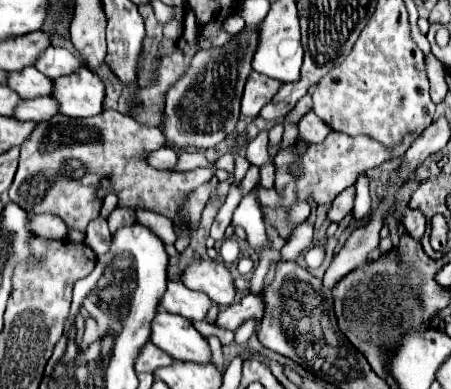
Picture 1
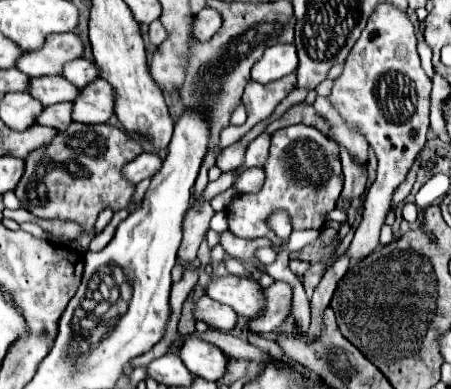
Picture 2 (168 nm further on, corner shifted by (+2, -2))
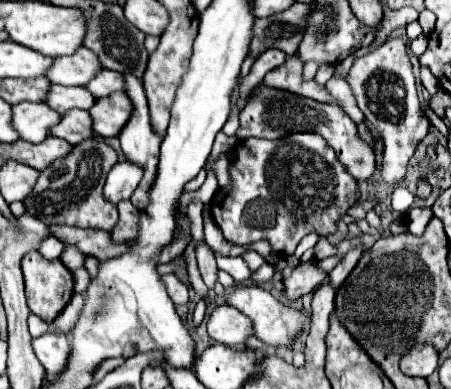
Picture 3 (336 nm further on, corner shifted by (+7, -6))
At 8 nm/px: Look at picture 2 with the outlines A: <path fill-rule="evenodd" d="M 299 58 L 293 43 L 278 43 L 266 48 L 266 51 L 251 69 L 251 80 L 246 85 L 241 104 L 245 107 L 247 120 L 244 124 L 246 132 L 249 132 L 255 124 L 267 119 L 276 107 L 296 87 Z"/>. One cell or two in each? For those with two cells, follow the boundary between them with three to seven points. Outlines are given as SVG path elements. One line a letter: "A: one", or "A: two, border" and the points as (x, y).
A: two, border (294, 73), (283, 75), (267, 83), (260, 83), (251, 79)

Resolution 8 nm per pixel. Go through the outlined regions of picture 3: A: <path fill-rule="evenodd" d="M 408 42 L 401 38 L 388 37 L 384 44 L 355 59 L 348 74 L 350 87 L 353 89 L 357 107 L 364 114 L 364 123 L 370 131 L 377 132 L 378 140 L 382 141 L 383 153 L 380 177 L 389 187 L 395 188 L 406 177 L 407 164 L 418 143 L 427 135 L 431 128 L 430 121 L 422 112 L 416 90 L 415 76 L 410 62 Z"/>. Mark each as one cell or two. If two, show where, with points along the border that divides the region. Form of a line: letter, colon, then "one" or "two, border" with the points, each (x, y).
A: one

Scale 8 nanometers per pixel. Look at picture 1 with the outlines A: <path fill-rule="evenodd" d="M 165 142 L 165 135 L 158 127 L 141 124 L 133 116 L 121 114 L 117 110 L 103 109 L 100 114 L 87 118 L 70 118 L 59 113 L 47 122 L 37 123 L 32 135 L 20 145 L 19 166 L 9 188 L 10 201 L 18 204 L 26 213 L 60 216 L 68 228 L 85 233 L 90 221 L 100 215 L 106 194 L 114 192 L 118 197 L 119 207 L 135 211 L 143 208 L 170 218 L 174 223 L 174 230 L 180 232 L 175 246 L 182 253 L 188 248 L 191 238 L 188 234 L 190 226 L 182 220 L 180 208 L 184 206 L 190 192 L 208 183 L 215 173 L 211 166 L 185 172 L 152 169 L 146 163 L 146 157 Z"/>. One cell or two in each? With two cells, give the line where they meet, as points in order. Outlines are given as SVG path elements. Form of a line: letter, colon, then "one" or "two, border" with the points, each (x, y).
A: one

